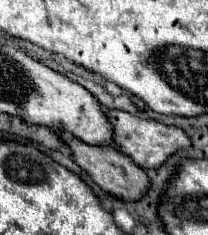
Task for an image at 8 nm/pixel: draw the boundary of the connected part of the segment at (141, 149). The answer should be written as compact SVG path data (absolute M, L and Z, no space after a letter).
M108 111L108 115L110 115L110 121L114 125L116 149L122 151L124 155L128 155L138 167L142 167L146 171L162 167L172 153L192 147L188 135L174 125L164 125L160 121L140 117L140 115L132 115L132 113L126 113L126 111Z

